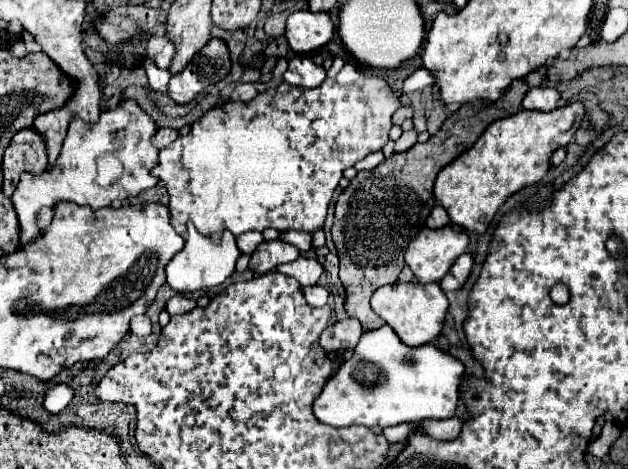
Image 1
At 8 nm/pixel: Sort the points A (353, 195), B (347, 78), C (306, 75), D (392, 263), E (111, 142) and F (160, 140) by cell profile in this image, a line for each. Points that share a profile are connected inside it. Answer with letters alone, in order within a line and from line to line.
A D
B
C
E
F

